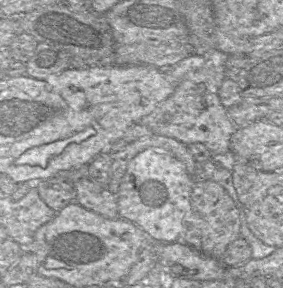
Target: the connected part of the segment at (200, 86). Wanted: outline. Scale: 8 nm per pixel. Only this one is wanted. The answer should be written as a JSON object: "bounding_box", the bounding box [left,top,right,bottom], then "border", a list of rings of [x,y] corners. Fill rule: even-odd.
{"bounding_box":[139,48,238,157],"border":[[[214,48],[203,55],[190,55],[170,68],[160,69],[174,85],[174,92],[153,112],[144,116],[139,123],[150,128],[153,134],[176,139],[187,146],[202,143],[209,149],[212,157],[230,153],[231,138],[238,128],[230,120],[227,108],[222,105],[219,97],[221,84],[228,76],[227,59],[227,54]]]}

